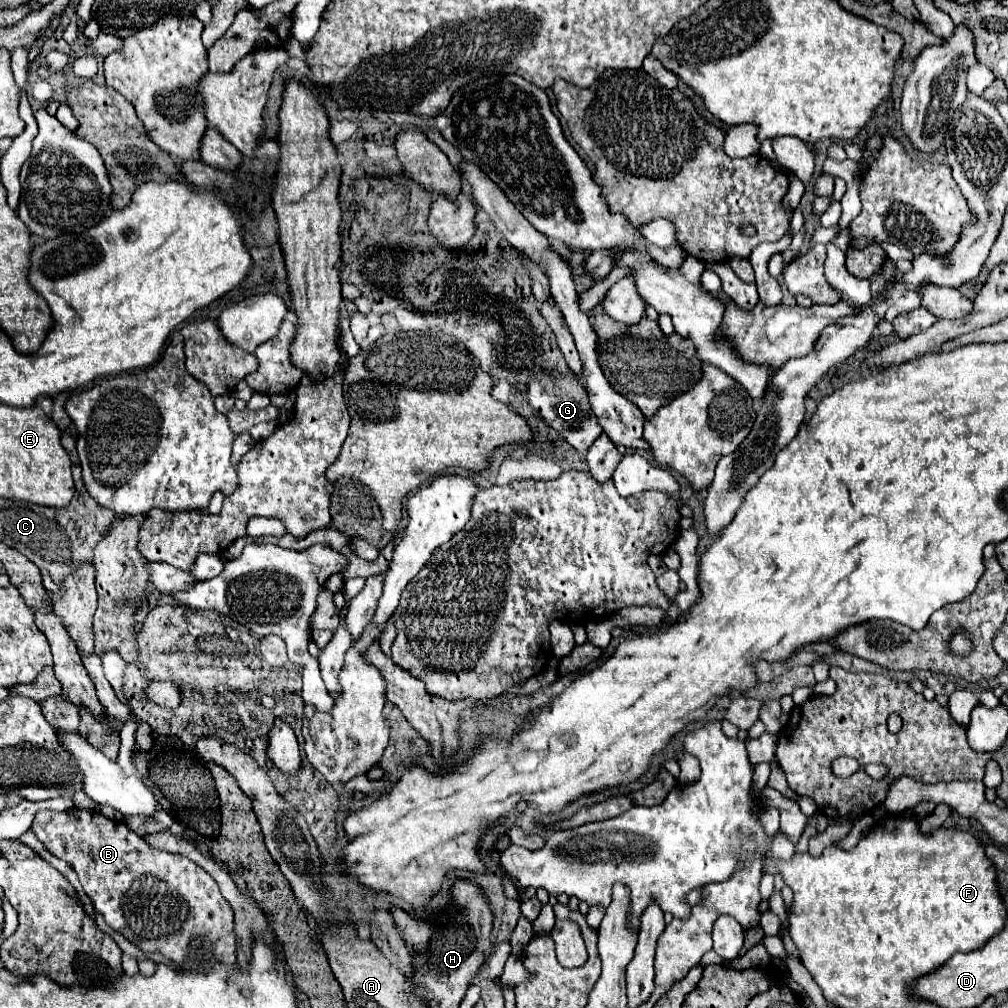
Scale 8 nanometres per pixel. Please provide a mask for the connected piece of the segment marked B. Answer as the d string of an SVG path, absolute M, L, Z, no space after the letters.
M77 807L63 813L39 811L33 821L33 831L55 857L67 861L75 869L85 893L95 903L95 909L105 917L105 923L117 933L125 935L139 949L159 951L165 955L165 959L183 963L189 939L201 935L205 949L211 951L219 961L227 965L235 963L233 911L229 903L225 903L215 879L191 859L149 845L147 839L131 831L125 821L107 819L99 811L85 811Z

